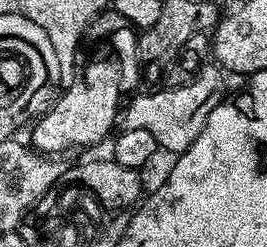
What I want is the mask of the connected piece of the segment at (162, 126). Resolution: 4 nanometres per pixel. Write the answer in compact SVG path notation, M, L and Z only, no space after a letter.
M206 63L188 84L165 86L162 92L145 92L135 97L130 104L128 101L120 113L120 123L131 130L151 130L155 142L164 151L166 148L172 154L186 152L195 138L199 138L211 110L223 103L224 78L222 69L216 63Z

